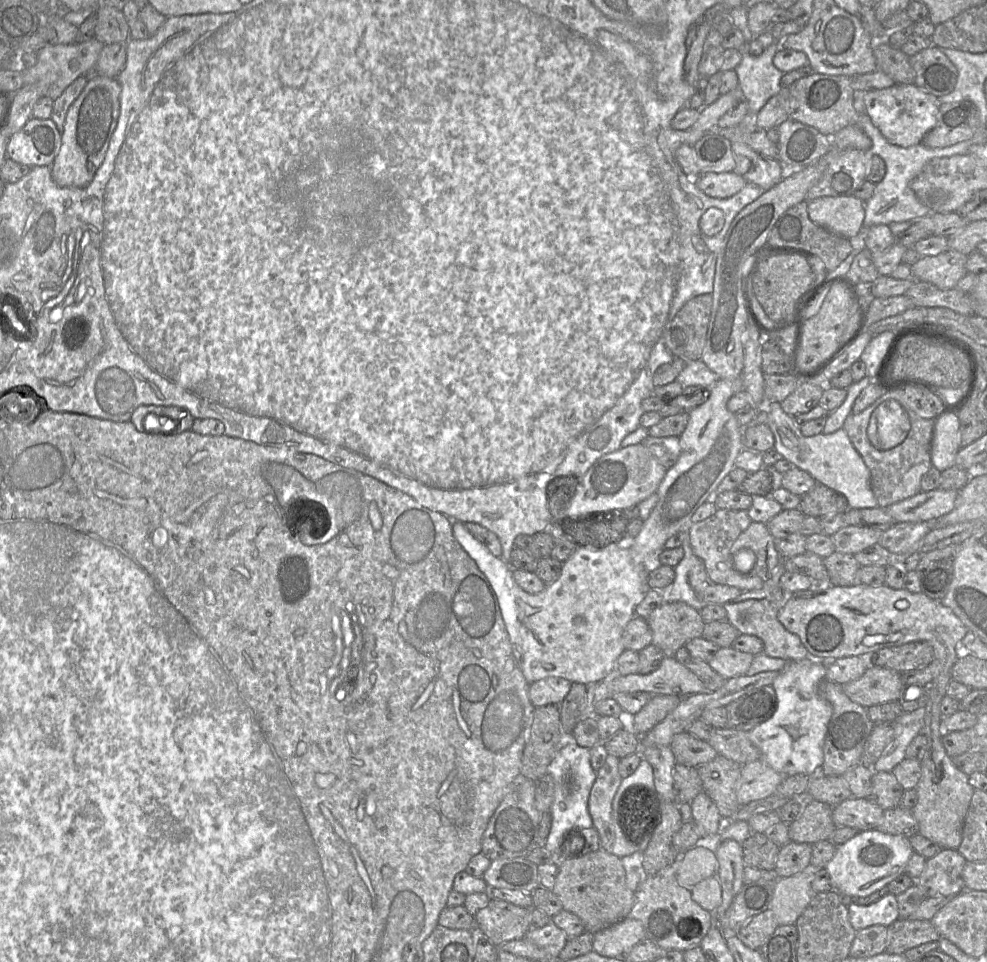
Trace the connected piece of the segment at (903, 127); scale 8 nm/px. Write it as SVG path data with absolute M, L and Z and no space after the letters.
M894 84L884 89L866 91L862 94L866 114L881 134L891 144L908 148L922 143L935 127L939 113L939 99L915 84Z

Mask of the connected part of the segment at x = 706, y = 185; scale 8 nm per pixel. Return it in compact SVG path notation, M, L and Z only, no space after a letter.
M733 171L701 173L697 178L693 179L701 191L715 198L731 197L738 193L747 183L742 176Z

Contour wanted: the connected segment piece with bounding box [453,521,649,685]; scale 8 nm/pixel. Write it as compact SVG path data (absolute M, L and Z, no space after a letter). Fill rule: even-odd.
M453 521L453 534L493 588L514 656L529 684L547 677L560 677L588 685L616 673L616 661L625 651L624 629L649 590L649 568L638 562L638 555L629 542L607 547L577 547L562 563L557 580L547 584L542 592L530 594L515 582L509 564L495 557L463 523Z

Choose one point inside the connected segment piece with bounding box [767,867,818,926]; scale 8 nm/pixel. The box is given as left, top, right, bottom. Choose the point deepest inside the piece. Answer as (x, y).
(791, 895)

